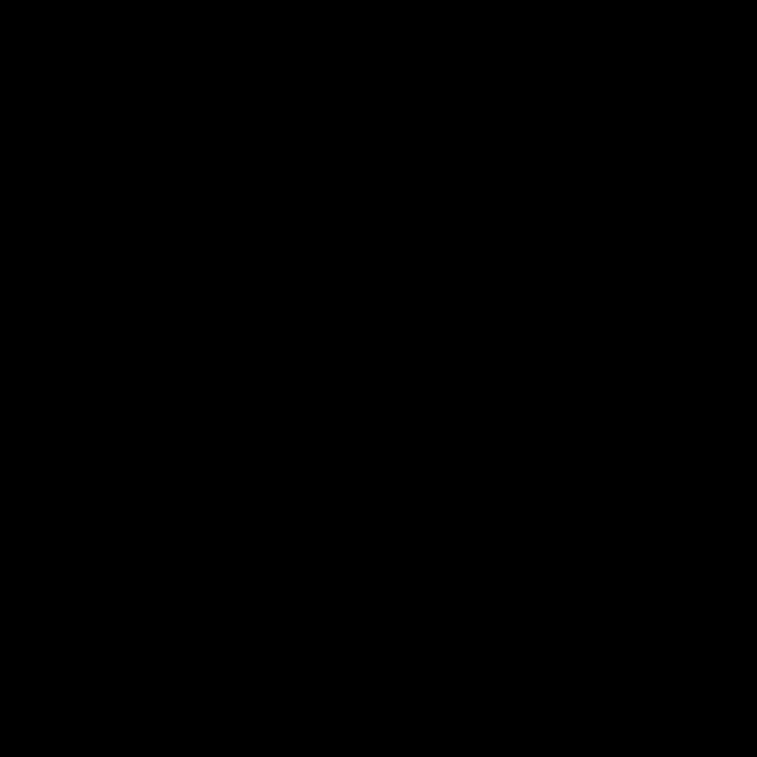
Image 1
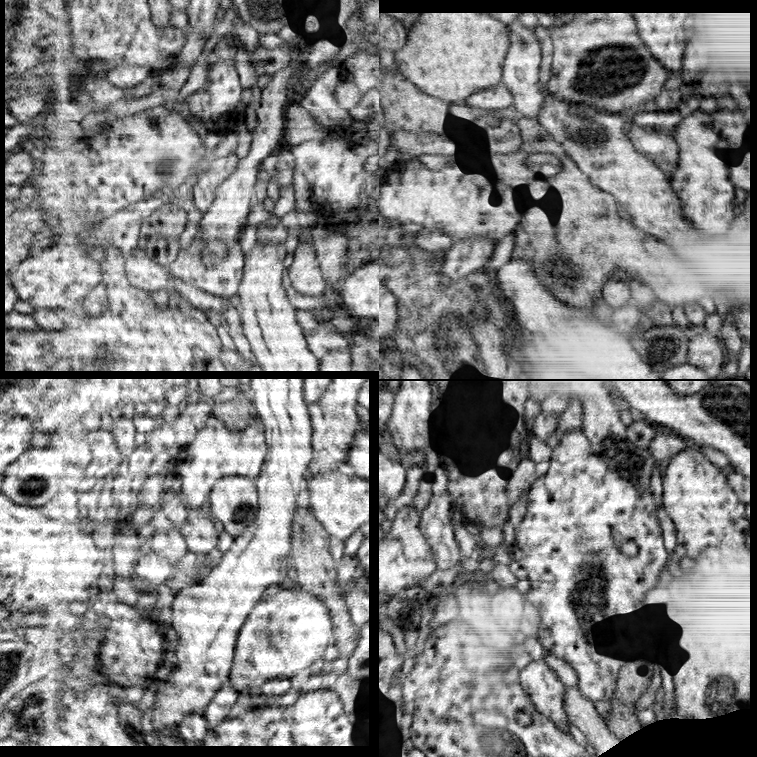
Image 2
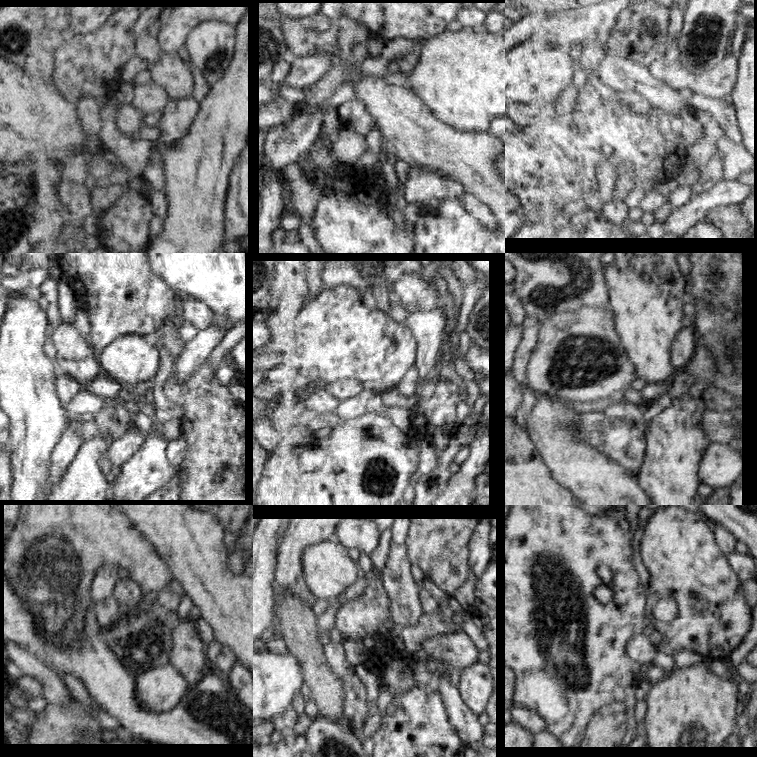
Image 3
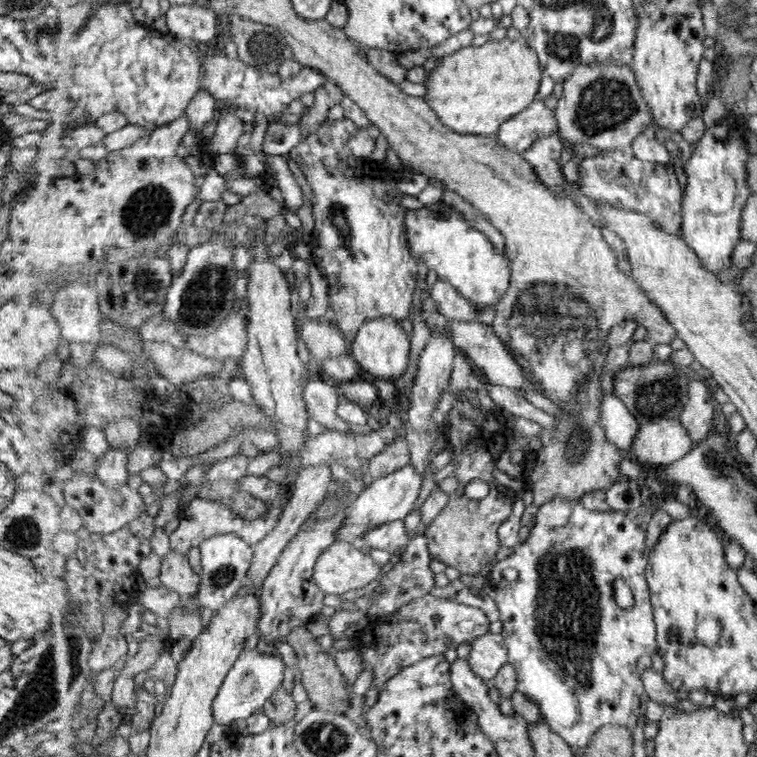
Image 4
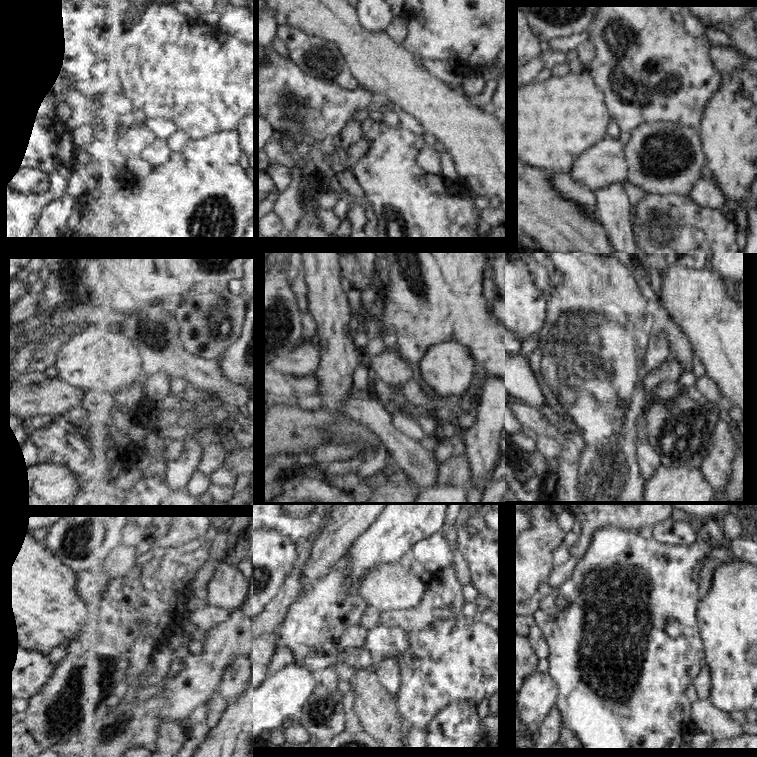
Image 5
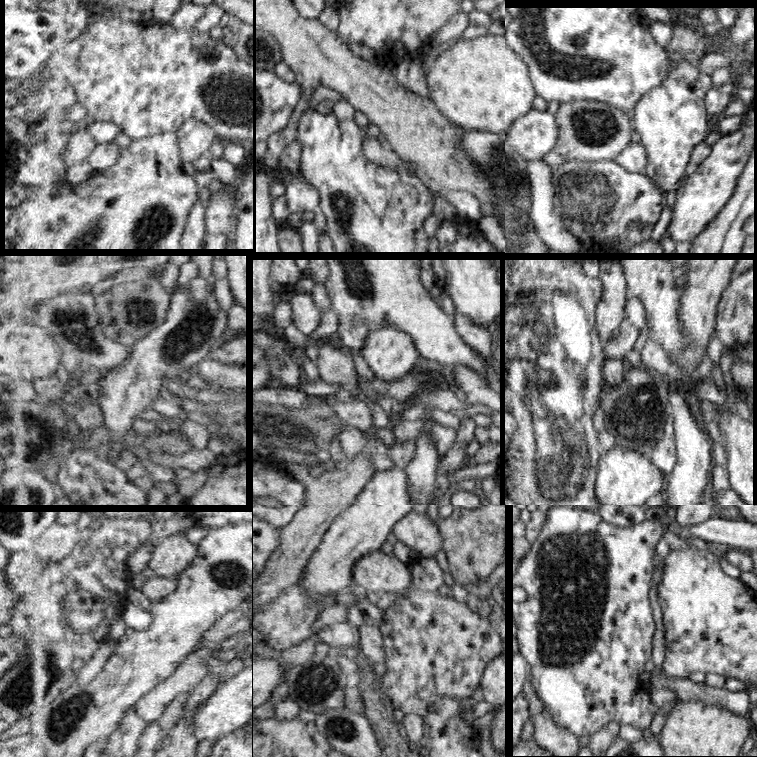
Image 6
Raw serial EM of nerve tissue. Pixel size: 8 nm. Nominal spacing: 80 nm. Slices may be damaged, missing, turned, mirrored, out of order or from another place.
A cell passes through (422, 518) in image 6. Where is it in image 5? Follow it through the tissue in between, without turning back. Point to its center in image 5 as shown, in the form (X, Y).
(434, 554)

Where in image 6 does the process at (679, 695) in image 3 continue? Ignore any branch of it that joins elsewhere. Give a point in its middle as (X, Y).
(703, 741)

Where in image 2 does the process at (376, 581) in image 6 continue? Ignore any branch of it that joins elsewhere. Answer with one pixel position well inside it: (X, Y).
(342, 503)

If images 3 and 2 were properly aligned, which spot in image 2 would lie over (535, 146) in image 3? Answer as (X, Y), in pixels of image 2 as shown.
(66, 354)

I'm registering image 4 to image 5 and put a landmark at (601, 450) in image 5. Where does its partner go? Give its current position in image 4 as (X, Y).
(574, 419)

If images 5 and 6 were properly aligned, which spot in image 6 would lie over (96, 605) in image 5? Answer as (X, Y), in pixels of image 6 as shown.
(35, 587)

